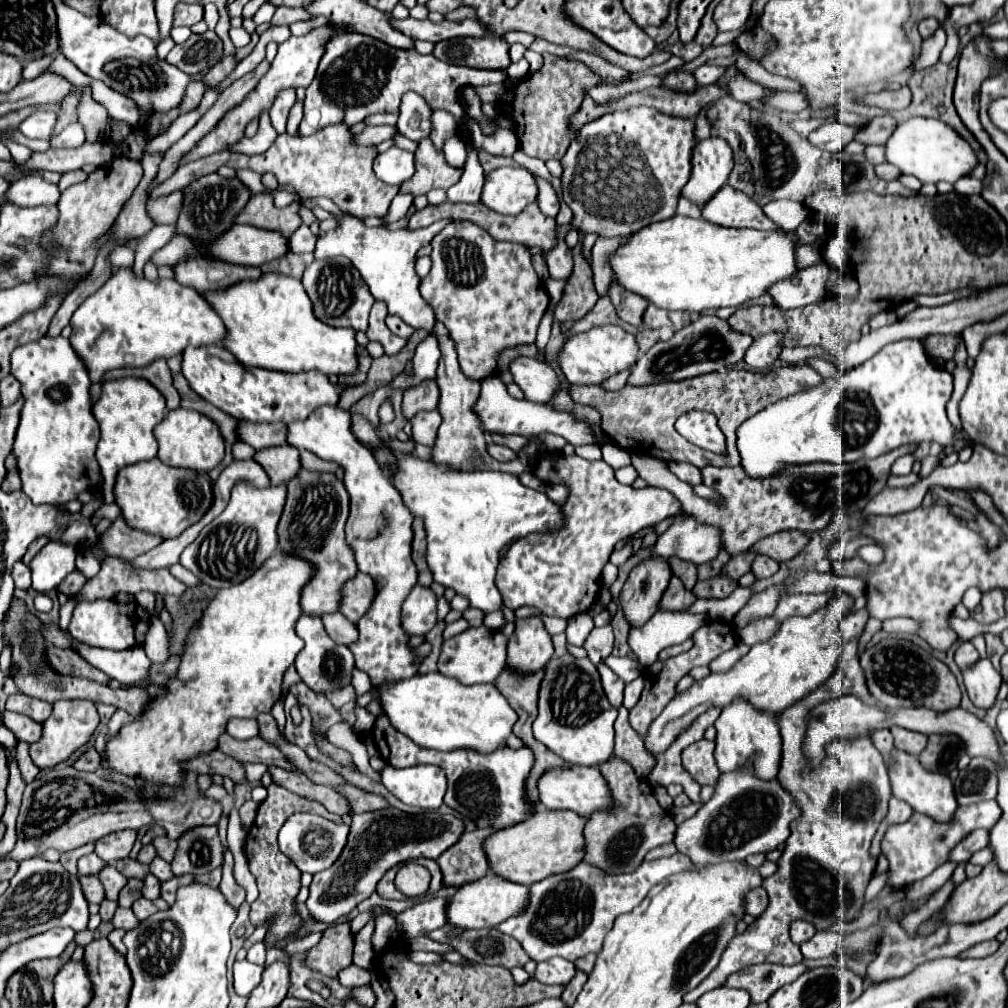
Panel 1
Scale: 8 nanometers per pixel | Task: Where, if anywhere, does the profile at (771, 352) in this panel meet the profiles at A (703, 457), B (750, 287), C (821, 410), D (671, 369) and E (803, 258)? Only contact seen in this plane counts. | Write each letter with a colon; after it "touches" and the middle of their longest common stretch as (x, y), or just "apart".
A: touches (763, 371)
B: apart
C: apart
D: touches (747, 349)
E: apart

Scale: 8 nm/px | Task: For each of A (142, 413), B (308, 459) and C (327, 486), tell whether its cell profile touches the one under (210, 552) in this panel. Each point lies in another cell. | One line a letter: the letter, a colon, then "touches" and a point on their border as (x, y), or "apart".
A: apart
B: apart
C: touches (280, 516)

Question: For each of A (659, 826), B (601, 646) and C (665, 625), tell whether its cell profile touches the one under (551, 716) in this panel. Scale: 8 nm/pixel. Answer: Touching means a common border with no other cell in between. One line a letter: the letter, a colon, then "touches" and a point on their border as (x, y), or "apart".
A: touches (605, 761)
B: touches (591, 661)
C: apart

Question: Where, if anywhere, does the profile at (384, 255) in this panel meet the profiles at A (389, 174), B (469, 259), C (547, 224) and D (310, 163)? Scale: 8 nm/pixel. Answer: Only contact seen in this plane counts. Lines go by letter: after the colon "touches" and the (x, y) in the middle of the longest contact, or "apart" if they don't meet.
A: apart
B: touches (425, 301)
C: touches (427, 226)
D: touches (327, 198)

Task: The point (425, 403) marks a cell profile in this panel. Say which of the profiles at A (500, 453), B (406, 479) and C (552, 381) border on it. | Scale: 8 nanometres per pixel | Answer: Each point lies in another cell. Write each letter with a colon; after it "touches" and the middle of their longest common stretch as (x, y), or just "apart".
A: apart
B: apart
C: apart

